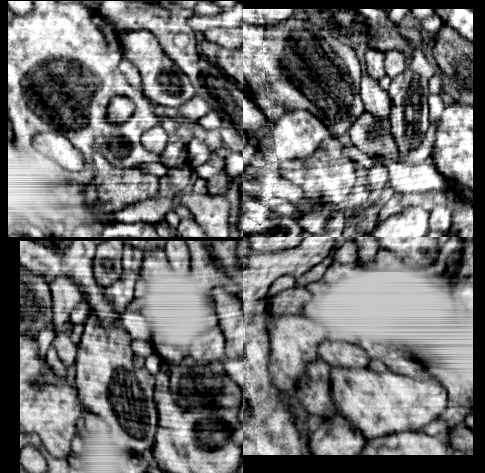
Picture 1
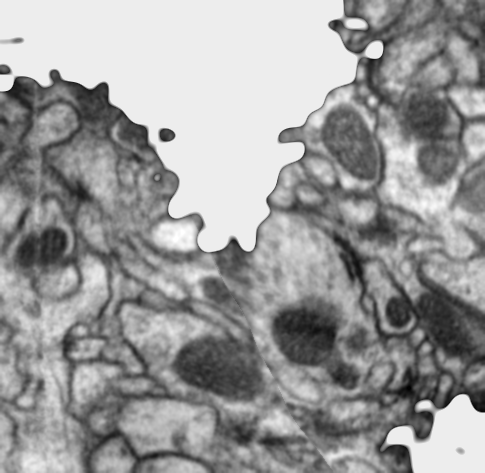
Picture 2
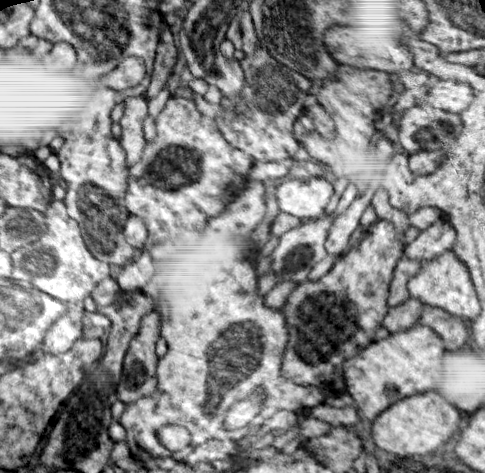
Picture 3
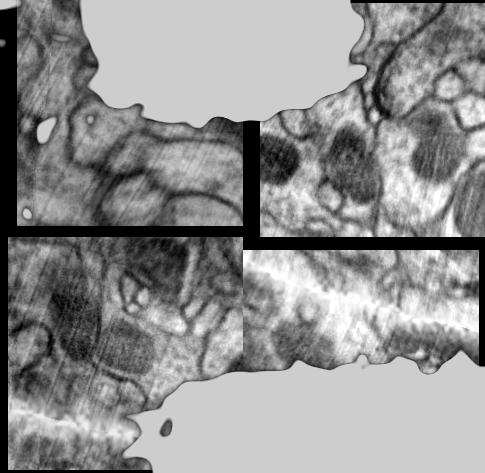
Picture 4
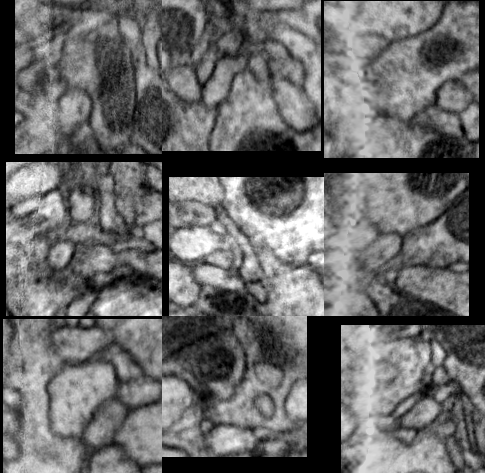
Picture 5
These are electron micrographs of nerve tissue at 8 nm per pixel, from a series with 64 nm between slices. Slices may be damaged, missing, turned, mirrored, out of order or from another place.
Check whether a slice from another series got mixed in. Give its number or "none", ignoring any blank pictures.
none

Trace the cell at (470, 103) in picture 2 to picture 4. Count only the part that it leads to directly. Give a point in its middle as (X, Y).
(473, 111)

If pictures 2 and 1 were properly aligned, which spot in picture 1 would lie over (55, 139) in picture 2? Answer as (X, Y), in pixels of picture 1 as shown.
(298, 153)

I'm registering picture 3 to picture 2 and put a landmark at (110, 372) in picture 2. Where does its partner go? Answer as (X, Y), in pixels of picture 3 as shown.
(423, 282)

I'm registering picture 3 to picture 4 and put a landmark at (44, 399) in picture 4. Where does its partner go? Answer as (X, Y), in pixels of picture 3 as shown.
(381, 102)

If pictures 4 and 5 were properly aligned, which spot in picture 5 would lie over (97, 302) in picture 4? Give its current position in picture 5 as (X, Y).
(135, 68)

